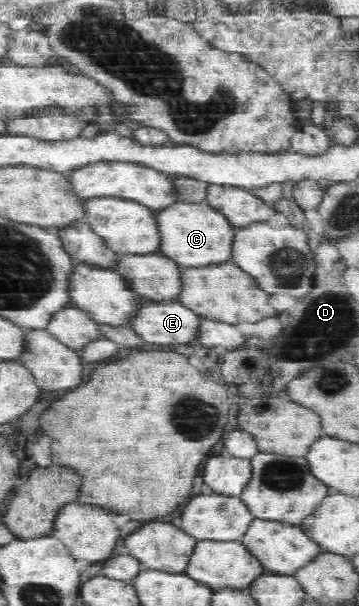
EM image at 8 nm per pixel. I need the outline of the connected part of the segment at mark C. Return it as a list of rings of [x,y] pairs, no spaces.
[[[206,199],[201,202],[179,201],[169,208],[157,211],[162,231],[160,252],[175,259],[185,269],[207,265],[221,265],[234,256],[234,242],[239,227],[223,211],[212,207]]]

